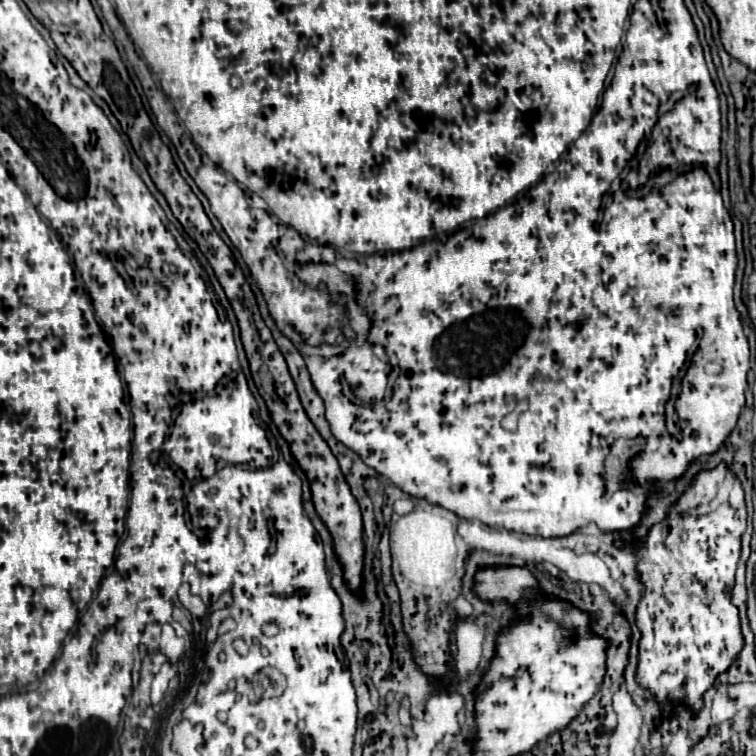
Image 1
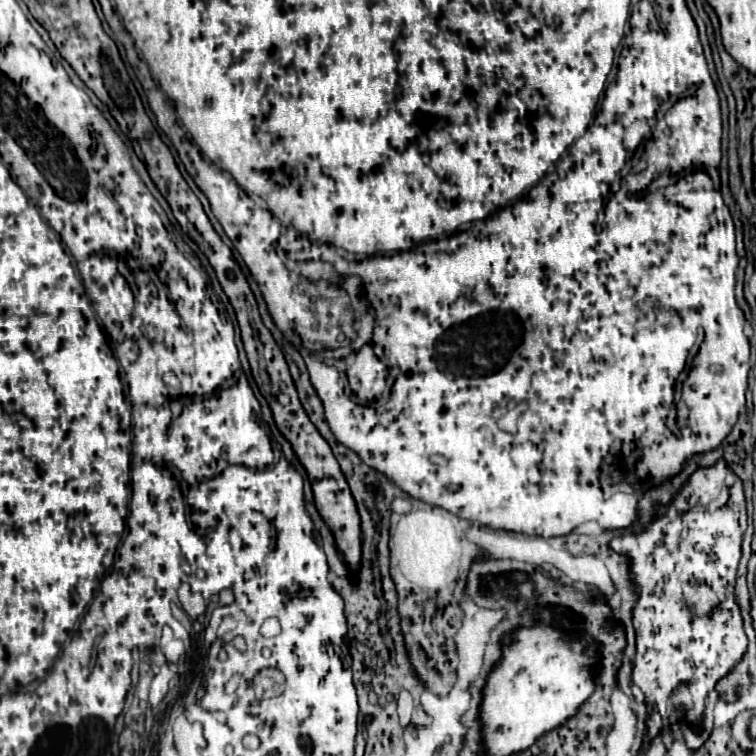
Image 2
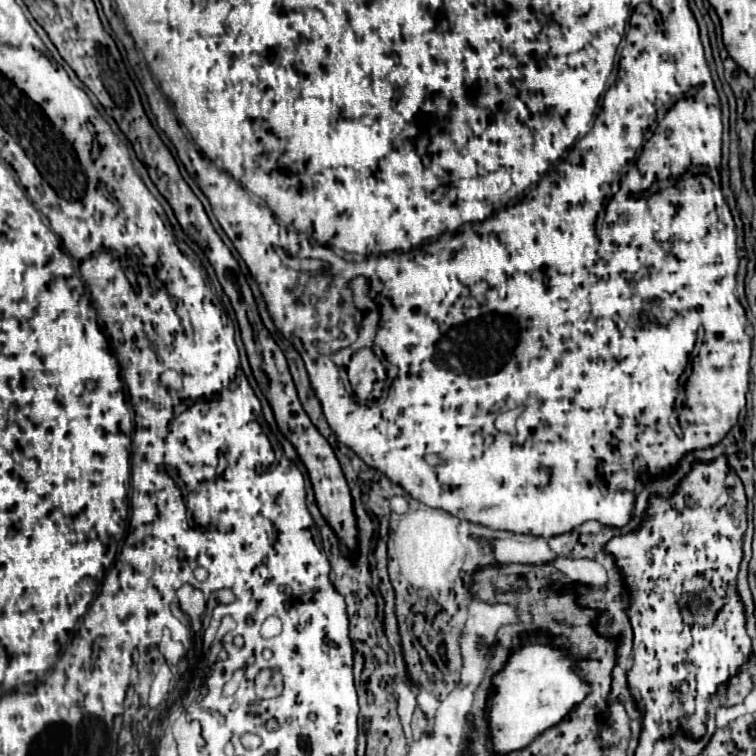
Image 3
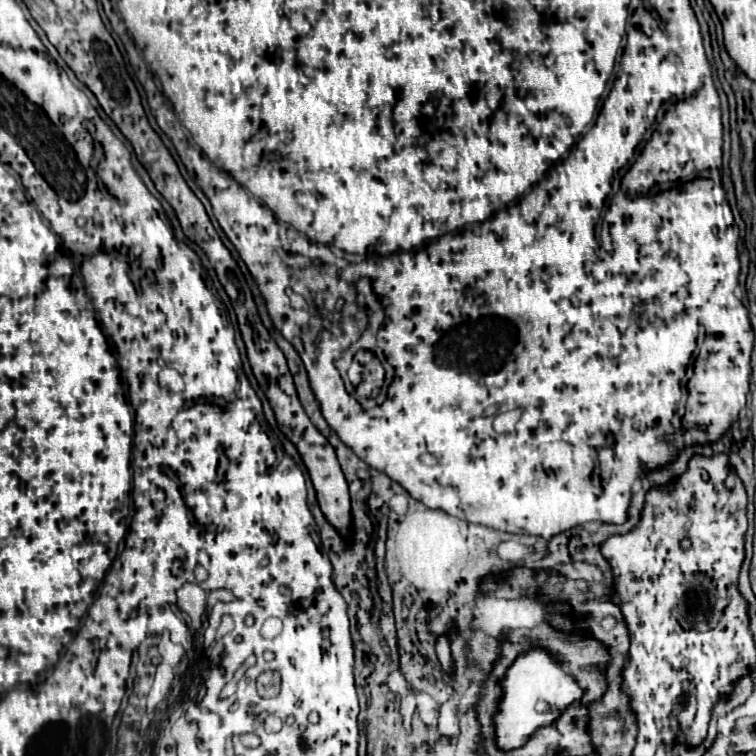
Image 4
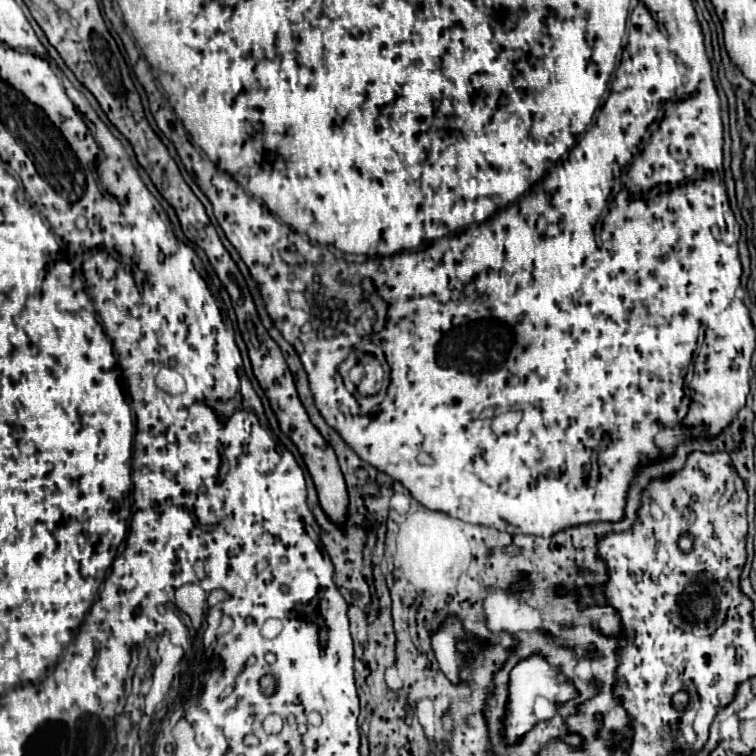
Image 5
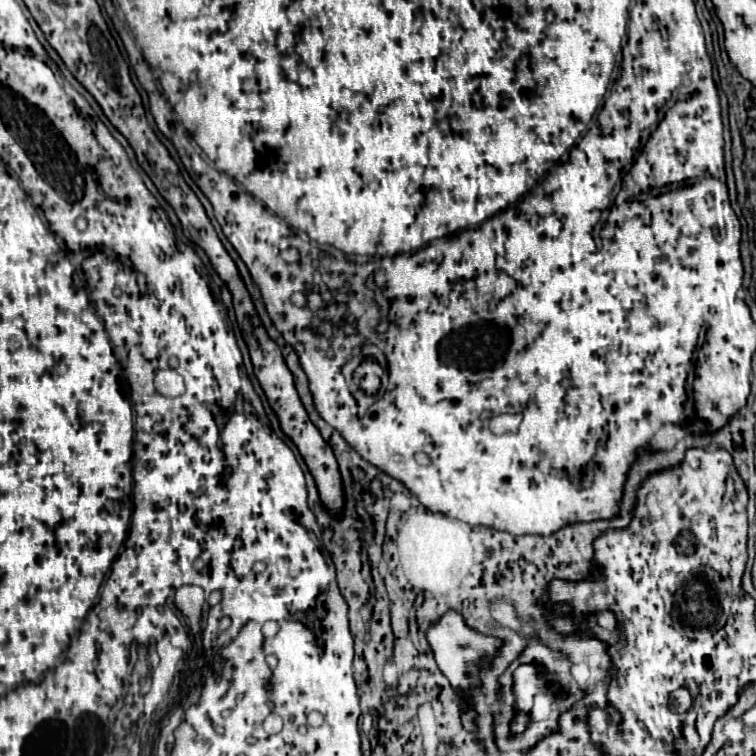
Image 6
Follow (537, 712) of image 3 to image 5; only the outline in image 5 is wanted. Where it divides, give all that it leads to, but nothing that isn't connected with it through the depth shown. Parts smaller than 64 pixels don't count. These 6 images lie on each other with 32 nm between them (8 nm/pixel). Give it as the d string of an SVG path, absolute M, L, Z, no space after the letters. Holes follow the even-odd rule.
M532 656L524 662L518 662L518 666L510 674L510 702L508 702L508 718L506 718L506 734L504 734L504 738L508 742L518 742L520 736L526 734L536 724L534 712L532 712L536 696L544 696L552 702L562 704L562 702L572 700L576 696L576 690L570 682L560 680L558 672L554 668L550 668L546 664L546 660L540 656Z

